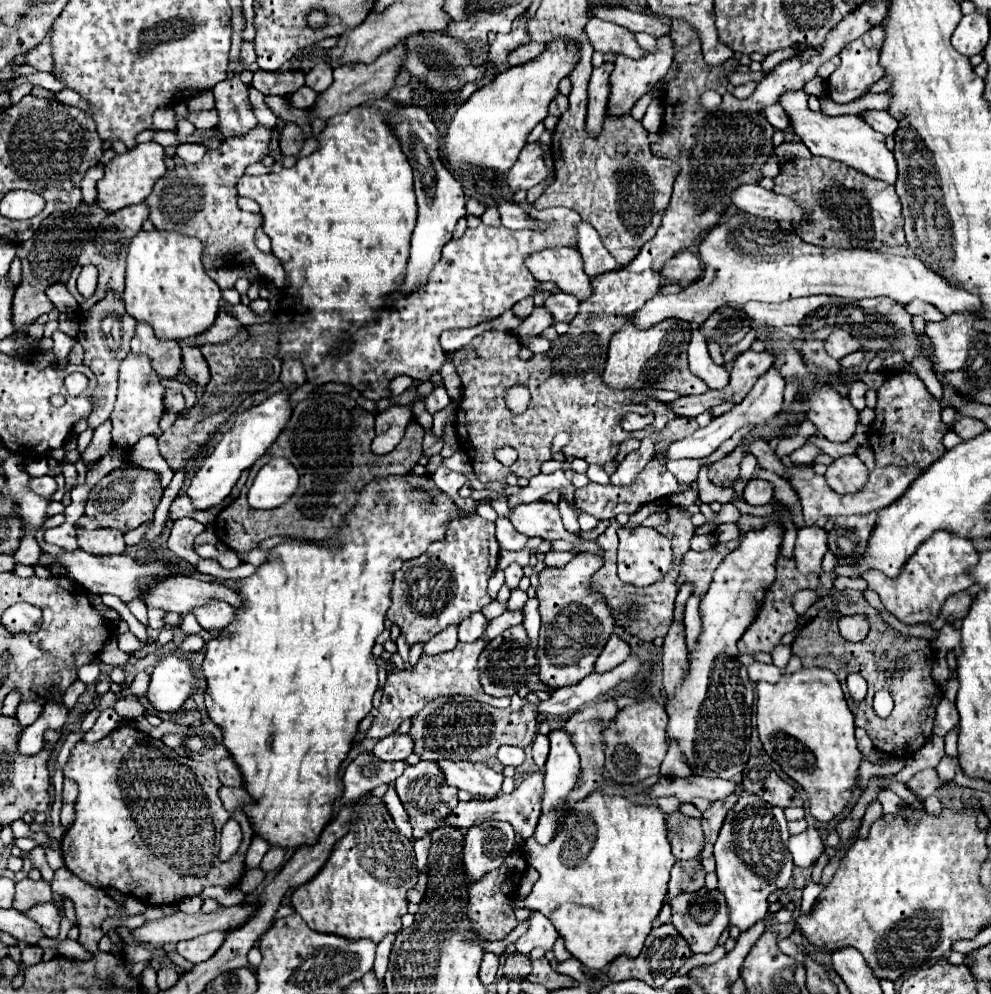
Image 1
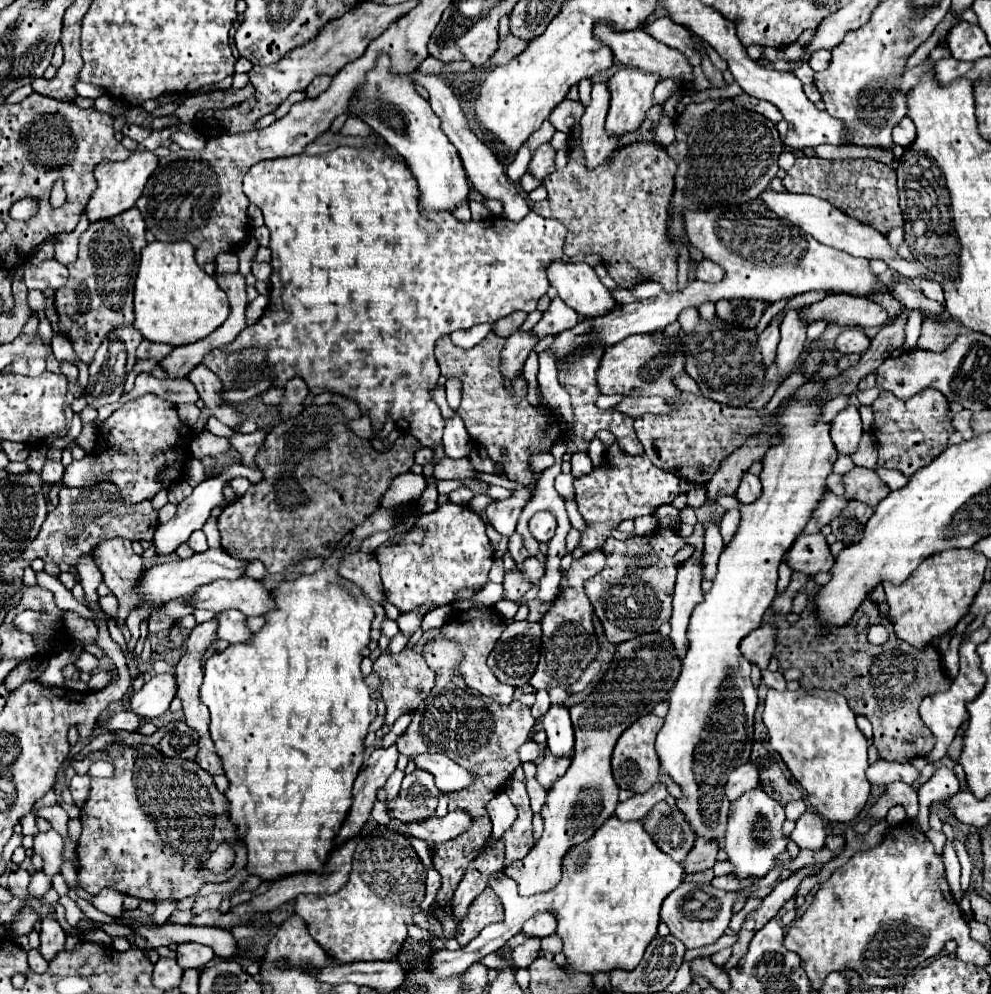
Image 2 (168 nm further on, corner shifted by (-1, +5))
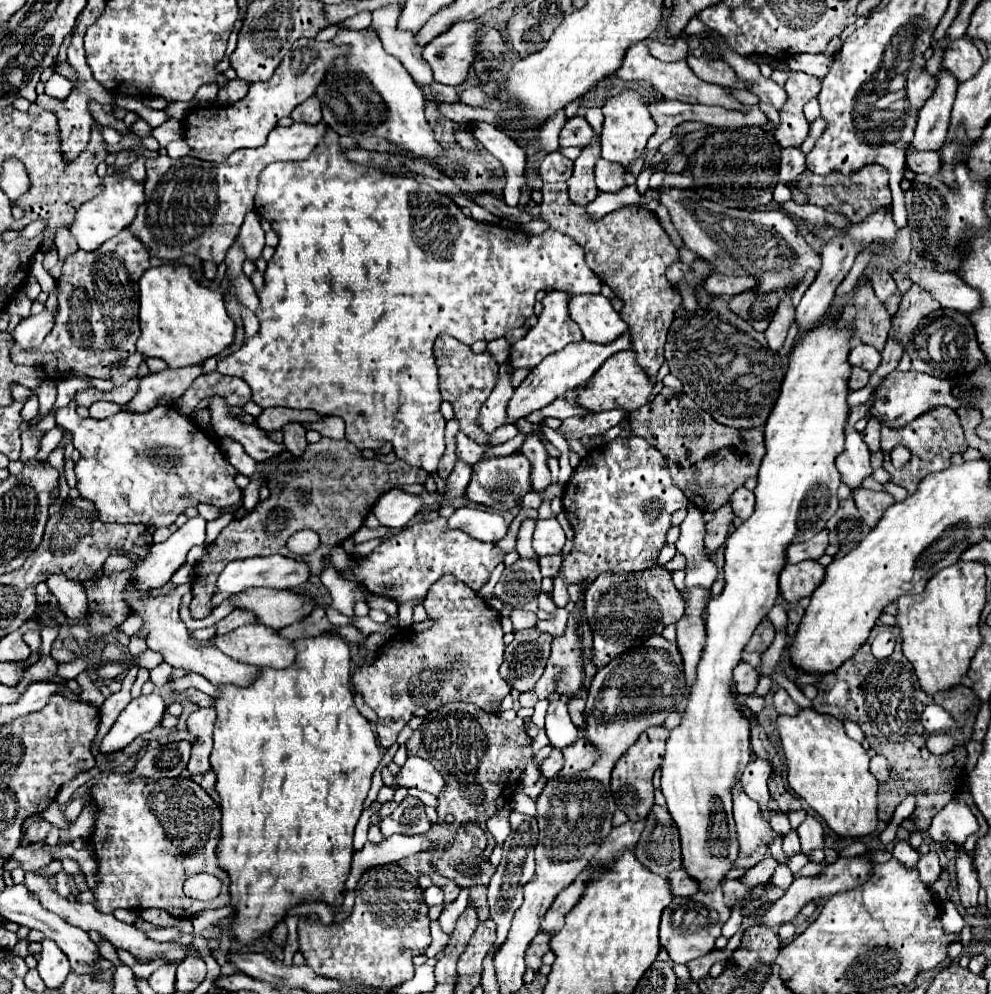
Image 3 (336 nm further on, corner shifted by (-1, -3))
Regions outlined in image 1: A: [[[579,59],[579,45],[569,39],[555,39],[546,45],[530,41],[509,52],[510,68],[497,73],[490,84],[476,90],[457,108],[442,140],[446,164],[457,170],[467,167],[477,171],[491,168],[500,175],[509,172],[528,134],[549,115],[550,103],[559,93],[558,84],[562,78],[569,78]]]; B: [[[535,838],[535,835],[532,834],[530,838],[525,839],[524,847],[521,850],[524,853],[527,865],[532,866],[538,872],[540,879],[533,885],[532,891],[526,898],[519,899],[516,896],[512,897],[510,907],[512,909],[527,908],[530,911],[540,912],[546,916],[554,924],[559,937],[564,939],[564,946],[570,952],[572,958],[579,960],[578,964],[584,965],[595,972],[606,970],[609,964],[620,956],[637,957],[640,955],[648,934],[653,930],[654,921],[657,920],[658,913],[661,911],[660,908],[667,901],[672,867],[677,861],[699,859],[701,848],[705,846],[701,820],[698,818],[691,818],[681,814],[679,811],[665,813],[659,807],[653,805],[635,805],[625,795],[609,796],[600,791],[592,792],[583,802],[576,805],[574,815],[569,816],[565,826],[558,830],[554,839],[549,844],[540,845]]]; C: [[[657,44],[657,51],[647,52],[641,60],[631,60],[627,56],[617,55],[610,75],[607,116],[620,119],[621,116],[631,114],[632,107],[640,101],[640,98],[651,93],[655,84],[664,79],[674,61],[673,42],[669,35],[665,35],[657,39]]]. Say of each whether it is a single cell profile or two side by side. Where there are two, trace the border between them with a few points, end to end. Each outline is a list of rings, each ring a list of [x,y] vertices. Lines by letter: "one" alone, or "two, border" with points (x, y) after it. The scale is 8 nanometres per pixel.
A: two, border (546, 45), (533, 59), (528, 59), (510, 67)
B: two, border (666, 813), (664, 819), (666, 836), (671, 853), (676, 861)
C: one

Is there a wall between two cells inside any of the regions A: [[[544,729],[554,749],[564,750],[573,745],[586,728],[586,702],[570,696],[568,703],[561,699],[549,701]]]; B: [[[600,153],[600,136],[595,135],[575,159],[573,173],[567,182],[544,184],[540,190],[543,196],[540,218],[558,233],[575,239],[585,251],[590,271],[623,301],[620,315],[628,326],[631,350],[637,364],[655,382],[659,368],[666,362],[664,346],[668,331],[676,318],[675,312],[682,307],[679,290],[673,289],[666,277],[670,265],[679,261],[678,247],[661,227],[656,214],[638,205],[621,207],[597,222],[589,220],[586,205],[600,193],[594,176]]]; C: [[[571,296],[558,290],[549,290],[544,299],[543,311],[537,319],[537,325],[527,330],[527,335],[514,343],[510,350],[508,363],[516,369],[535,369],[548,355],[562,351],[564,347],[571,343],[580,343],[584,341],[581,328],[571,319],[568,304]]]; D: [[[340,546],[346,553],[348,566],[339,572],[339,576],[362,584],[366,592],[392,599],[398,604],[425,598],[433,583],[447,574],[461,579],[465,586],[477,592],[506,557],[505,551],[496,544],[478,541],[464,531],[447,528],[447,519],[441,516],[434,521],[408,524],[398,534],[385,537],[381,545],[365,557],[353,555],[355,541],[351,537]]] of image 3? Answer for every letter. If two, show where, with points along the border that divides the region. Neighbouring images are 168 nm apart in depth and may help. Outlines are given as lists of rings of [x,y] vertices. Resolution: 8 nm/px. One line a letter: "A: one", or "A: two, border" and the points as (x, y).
A: two, border (568, 703), (567, 710), (570, 721), (581, 733)
B: two, border (566, 182), (568, 198), (576, 204), (585, 206)
C: one
D: one

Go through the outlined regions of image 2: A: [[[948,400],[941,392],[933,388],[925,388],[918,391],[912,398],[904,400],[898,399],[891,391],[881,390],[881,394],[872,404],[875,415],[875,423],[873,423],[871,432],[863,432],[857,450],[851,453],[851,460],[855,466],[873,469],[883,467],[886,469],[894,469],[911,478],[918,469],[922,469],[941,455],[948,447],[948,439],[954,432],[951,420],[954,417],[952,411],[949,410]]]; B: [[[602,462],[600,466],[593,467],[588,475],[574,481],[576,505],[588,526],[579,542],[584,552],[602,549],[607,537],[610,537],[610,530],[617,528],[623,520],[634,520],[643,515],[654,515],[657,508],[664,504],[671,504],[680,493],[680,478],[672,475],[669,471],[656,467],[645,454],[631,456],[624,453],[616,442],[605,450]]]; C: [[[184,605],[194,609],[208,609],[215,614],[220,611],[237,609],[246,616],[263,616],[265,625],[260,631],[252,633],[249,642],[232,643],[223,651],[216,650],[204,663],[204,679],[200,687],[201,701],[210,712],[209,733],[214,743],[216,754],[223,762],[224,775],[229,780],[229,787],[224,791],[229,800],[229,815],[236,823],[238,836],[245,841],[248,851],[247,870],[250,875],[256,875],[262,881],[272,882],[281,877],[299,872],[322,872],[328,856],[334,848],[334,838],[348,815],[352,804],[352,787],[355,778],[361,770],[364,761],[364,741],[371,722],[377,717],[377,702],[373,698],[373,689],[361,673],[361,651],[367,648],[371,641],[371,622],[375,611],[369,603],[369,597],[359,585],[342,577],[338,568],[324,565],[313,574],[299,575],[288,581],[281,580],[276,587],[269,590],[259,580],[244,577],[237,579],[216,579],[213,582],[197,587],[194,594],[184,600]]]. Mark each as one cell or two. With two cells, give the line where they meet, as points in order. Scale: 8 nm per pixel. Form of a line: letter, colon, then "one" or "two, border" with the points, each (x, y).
A: two, border (871, 431), (877, 443), (878, 465)
B: one
C: two, border (270, 590), (269, 593), (273, 606), (262, 615)

